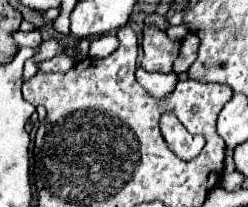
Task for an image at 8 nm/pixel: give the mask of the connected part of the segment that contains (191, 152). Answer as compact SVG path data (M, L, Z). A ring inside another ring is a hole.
M165 114L163 116L163 120L161 120L161 134L163 134L165 142L169 144L171 152L175 152L181 160L195 158L205 146L205 138L189 134L185 130L185 126L173 114Z

